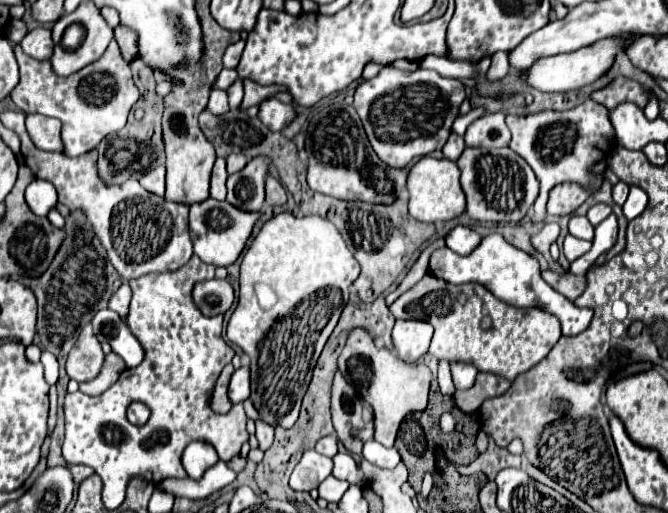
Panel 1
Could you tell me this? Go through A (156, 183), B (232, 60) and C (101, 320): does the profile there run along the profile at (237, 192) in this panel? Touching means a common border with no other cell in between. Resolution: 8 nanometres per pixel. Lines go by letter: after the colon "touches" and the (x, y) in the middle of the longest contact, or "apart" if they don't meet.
A: apart
B: apart
C: apart

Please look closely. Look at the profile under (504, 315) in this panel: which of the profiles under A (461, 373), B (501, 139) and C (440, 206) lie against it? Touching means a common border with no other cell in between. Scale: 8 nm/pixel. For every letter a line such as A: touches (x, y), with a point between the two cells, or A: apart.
A: touches (465, 362)
B: apart
C: apart

